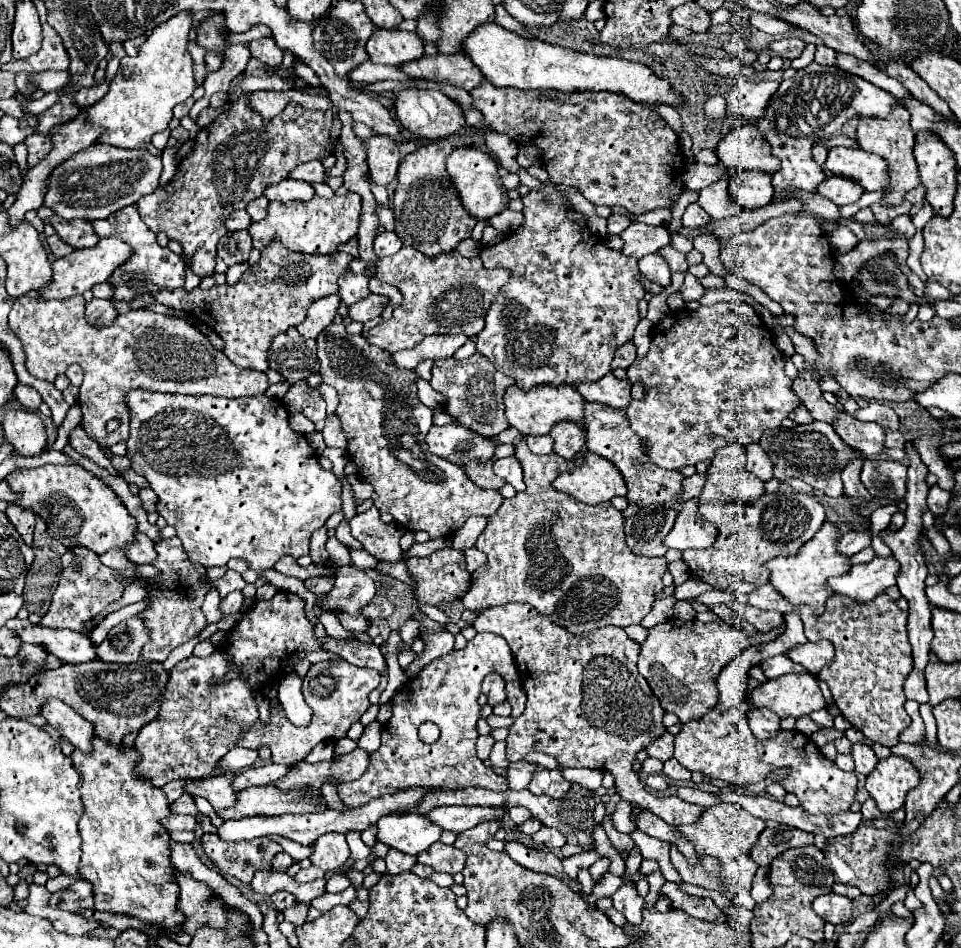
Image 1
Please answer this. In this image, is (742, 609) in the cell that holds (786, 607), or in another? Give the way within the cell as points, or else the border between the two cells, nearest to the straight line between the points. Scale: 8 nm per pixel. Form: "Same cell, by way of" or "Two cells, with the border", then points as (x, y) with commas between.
Two cells, with the border (744, 600), (747, 603), (750, 603), (753, 607), (758, 607), (762, 610), (778, 611), (778, 614), (784, 616)

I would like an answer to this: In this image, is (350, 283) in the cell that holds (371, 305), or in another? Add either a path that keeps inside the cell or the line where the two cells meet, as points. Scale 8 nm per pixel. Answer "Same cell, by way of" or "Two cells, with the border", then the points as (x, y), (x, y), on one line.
Two cells, with the border (348, 306), (350, 304), (357, 303), (357, 301), (364, 299), (365, 297), (367, 297), (368, 294), (370, 294)

